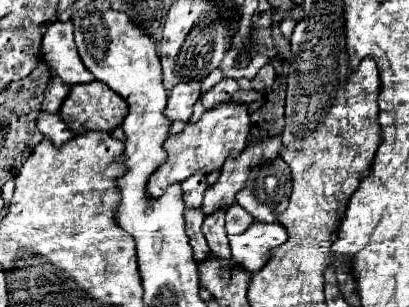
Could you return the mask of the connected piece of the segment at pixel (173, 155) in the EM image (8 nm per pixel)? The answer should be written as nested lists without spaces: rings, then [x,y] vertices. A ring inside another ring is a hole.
[[[228,102],[220,104],[214,110],[204,112],[204,116],[196,124],[186,124],[182,134],[172,134],[166,140],[164,150],[168,152],[168,160],[150,176],[146,184],[148,198],[160,198],[168,186],[178,184],[196,172],[210,174],[220,170],[228,156],[238,156],[238,152],[246,148],[248,132],[250,132],[250,116],[244,104]]]

